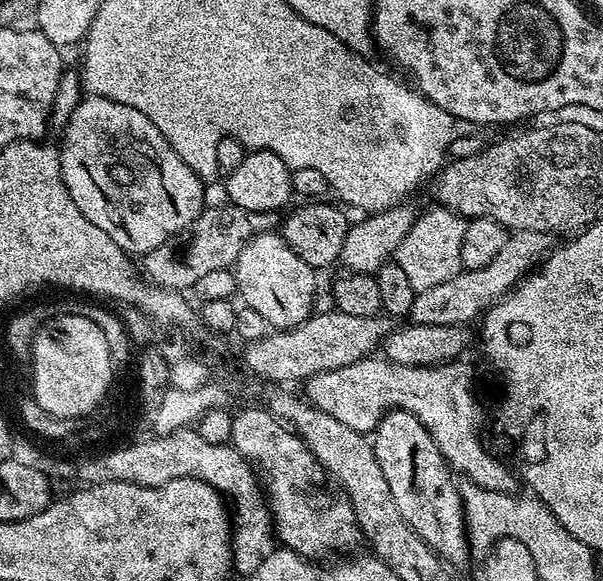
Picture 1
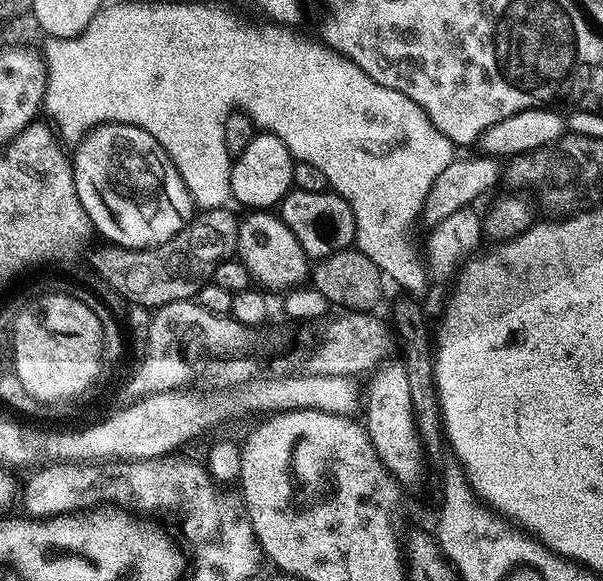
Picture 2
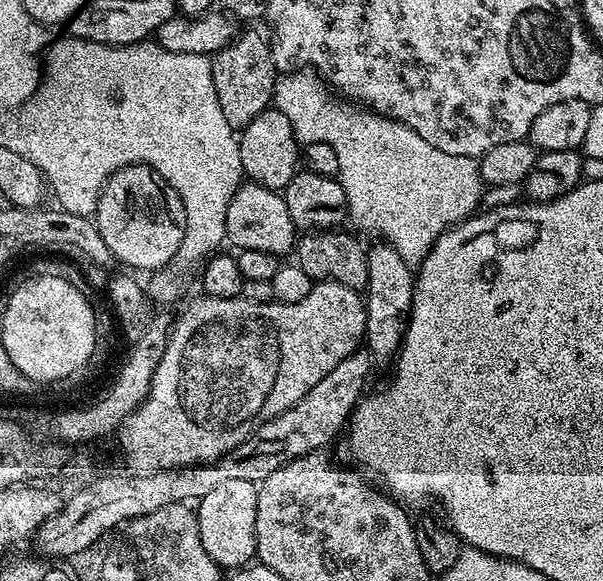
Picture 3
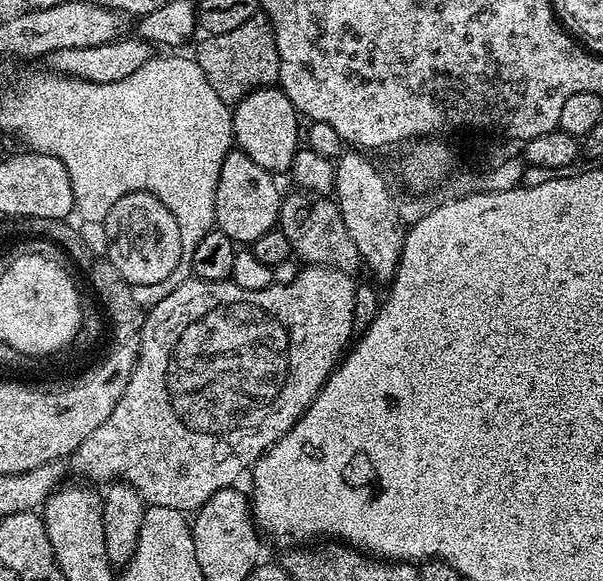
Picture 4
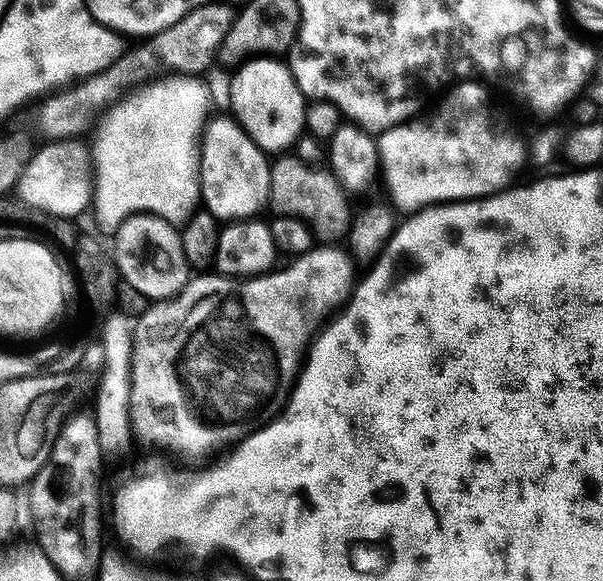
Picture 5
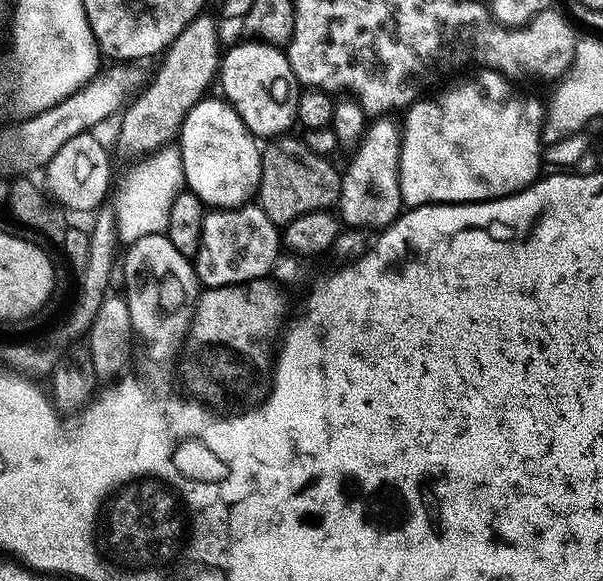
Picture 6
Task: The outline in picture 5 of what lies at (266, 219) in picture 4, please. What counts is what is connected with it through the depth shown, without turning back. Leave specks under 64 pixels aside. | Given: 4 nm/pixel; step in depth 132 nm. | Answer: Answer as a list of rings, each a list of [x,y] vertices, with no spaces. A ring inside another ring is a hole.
[[[216,118],[209,119],[206,125],[206,140],[207,143],[203,145],[200,154],[200,199],[202,201],[203,207],[211,214],[215,216],[217,221],[220,222],[239,222],[242,220],[247,220],[249,218],[256,218],[261,215],[260,211],[266,208],[269,203],[268,195],[270,194],[270,160],[269,157],[262,151],[258,145],[251,140],[246,133],[244,133],[239,124],[236,123],[235,119],[227,118],[228,120],[216,120]]]

